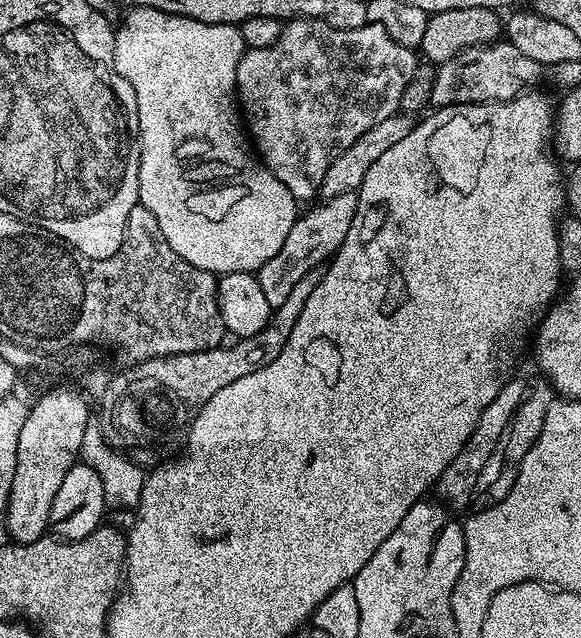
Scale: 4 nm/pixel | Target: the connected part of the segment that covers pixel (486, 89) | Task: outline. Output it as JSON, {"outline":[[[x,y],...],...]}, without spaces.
{"outline":[[[507,41],[486,43],[483,47],[469,47],[456,57],[437,64],[432,81],[431,104],[435,108],[451,107],[457,103],[499,103],[515,99],[527,89],[539,86],[544,67],[520,53]]]}

